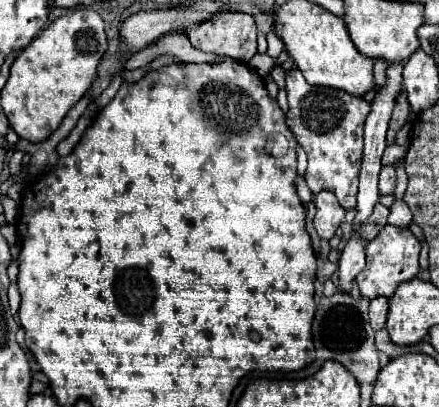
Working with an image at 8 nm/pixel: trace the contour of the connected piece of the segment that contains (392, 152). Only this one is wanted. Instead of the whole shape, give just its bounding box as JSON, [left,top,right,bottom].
[381,143,405,165]

